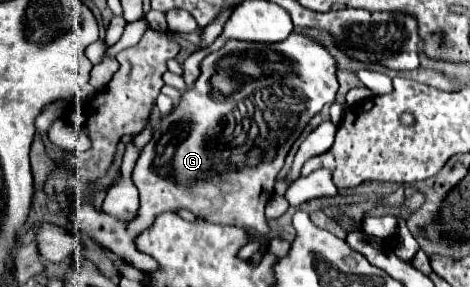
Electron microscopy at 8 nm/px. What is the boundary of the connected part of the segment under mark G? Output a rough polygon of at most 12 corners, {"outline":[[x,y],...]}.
{"outline":[[293,32],[227,40],[131,172],[137,216],[73,222],[139,270],[157,214],[267,234],[273,182],[335,100],[333,56]]}

